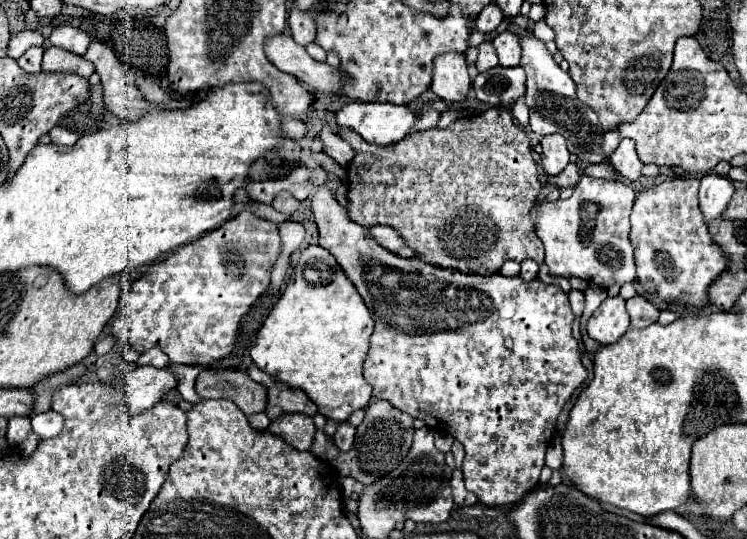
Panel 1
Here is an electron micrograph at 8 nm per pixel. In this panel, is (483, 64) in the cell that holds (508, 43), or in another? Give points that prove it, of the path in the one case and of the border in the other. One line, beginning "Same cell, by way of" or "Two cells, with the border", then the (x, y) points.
Two cells, with the border (492, 42), (494, 44), (495, 50), (497, 51), (497, 56), (499, 57), (500, 65)

